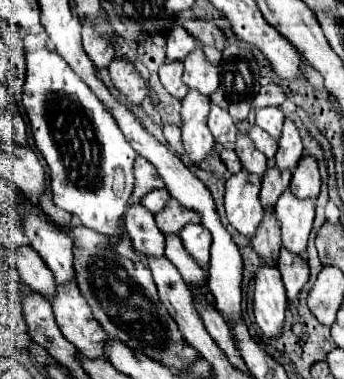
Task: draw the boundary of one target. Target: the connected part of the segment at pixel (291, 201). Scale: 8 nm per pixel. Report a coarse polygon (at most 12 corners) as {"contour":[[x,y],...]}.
{"contour":[[285,190],[275,204],[283,246],[305,254],[315,202]]}

